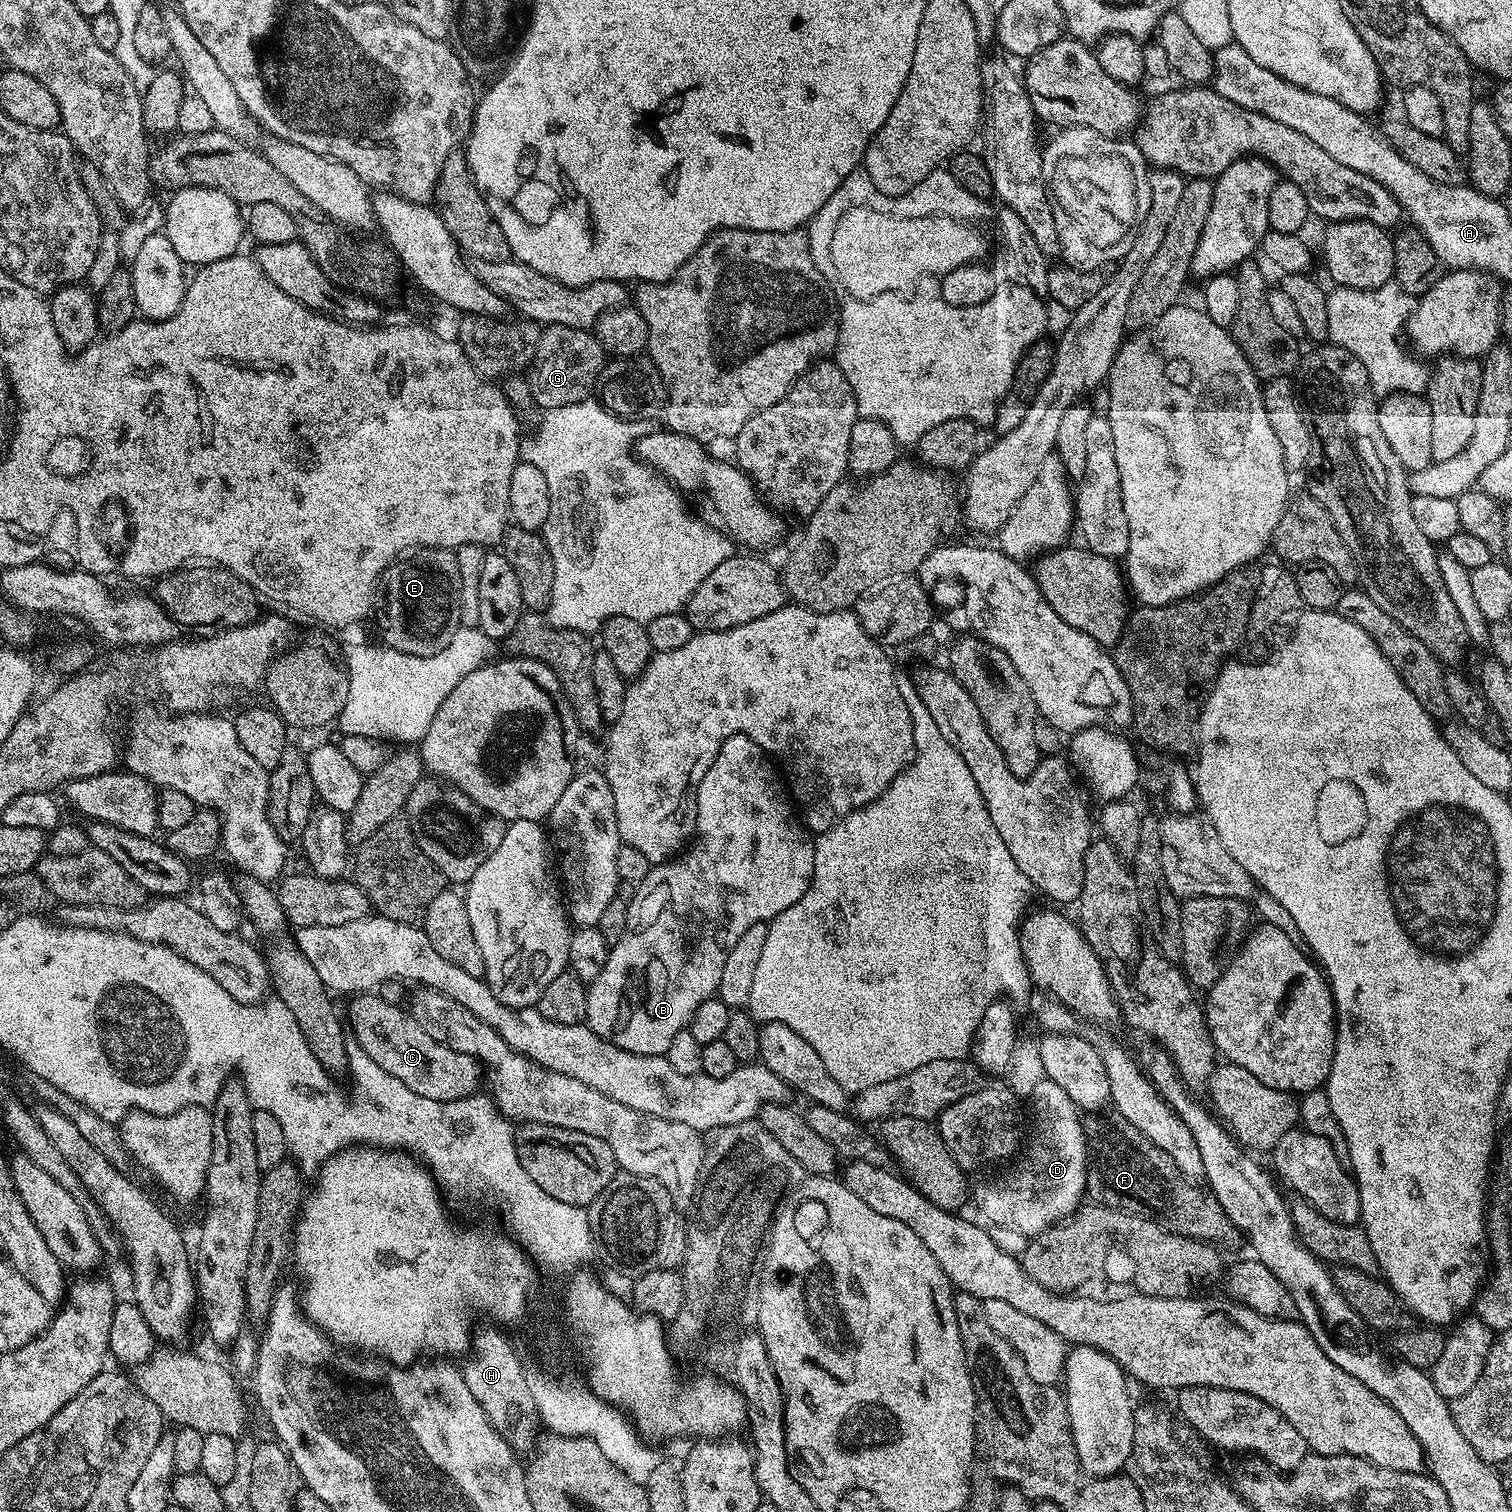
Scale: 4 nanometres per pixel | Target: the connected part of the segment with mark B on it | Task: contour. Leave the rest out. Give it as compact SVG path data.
M731 736L726 738L726 742L722 742L722 750L718 750L718 758L712 763L710 770L706 770L706 778L702 778L702 782L698 786L696 830L690 847L681 851L675 858L652 866L644 880L635 885L636 893L628 902L626 931L611 945L606 966L602 966L602 974L598 974L598 978L587 985L588 1015L586 1024L592 1028L594 1034L608 1040L614 1046L620 1047L622 1050L632 1051L634 1054L665 1055L670 1042L674 1042L674 1034L683 1032L689 1027L691 1016L698 1009L698 1006L717 995L723 964L726 962L730 950L734 949L734 944L738 942L738 938L741 938L742 934L745 934L746 930L749 930L754 923L771 922L778 914L782 914L782 910L790 910L790 906L794 906L794 902L798 902L798 898L802 898L802 894L806 894L806 890L814 878L814 850L816 845L813 837L802 827L801 821L799 819L792 820L793 805L787 799L784 801L780 797L782 780L779 775L776 777L772 773L771 763L773 764L773 761L768 753L759 748L749 736Z

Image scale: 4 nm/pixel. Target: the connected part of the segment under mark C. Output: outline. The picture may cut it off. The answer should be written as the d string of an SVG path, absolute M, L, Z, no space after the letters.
M374 992L359 993L350 1000L352 1002L348 1008L352 1013L355 1043L368 1057L422 1098L458 1101L477 1093L484 1072L476 1057L462 1054L448 1044L436 1041L422 1028L411 1011L389 1004L386 999L376 995Z

